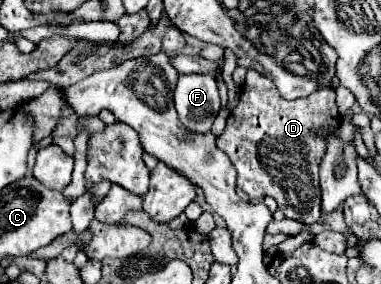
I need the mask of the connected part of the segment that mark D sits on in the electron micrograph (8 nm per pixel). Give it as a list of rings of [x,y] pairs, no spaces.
[[[248,70],[240,102],[230,114],[224,134],[216,138],[216,146],[226,152],[234,164],[240,190],[252,198],[272,196],[286,218],[314,224],[322,214],[318,170],[326,154],[326,140],[318,136],[318,130],[336,130],[338,126],[340,114],[332,88],[320,88],[308,98],[284,100],[270,78],[264,78],[256,70]]]

